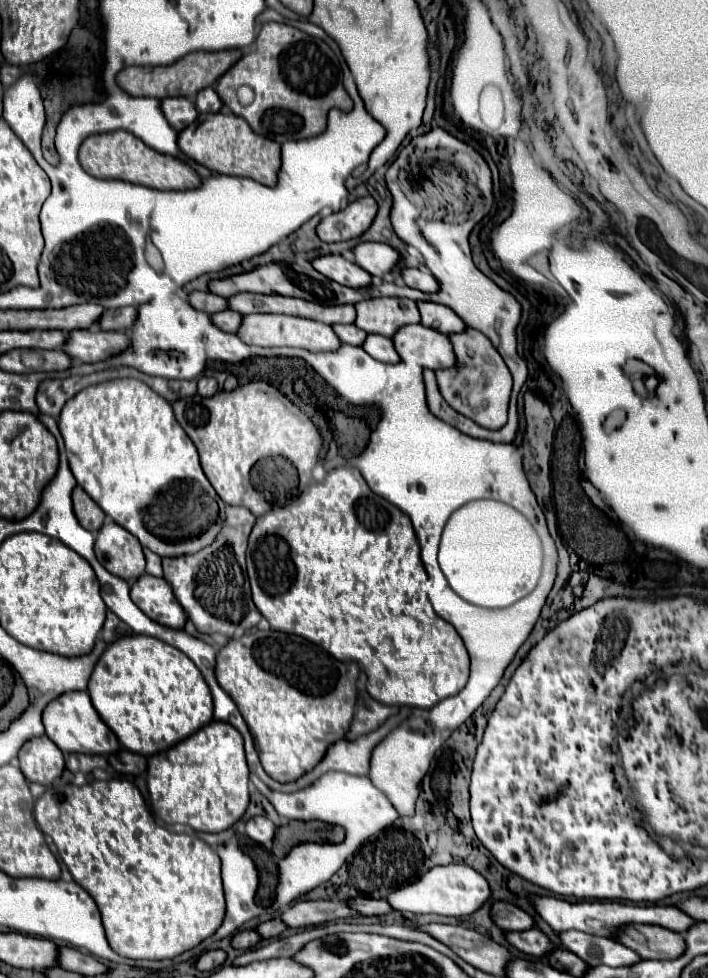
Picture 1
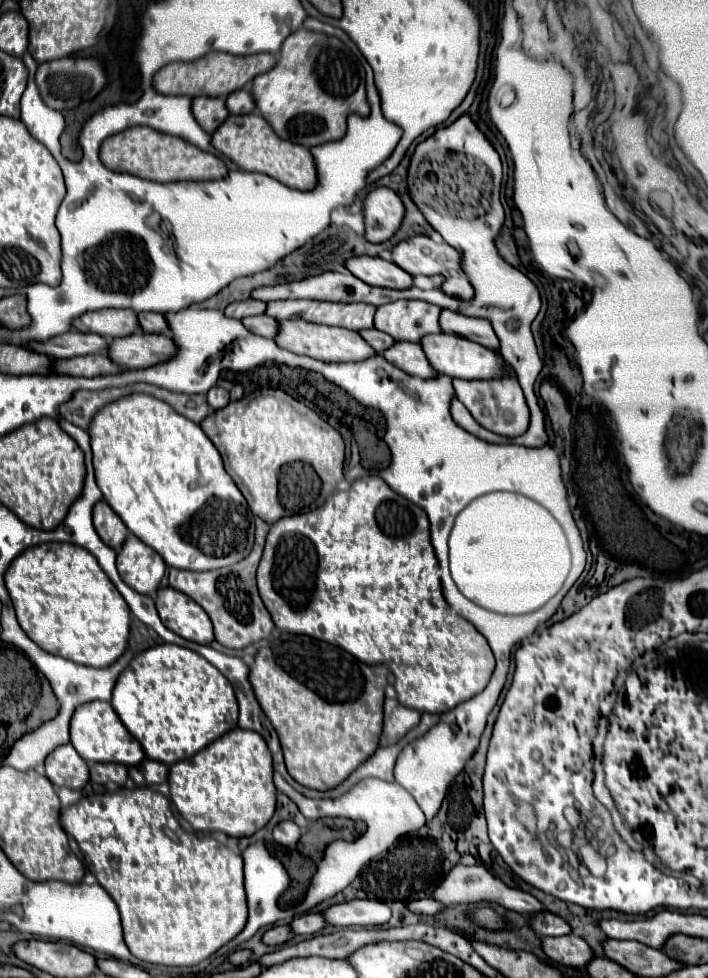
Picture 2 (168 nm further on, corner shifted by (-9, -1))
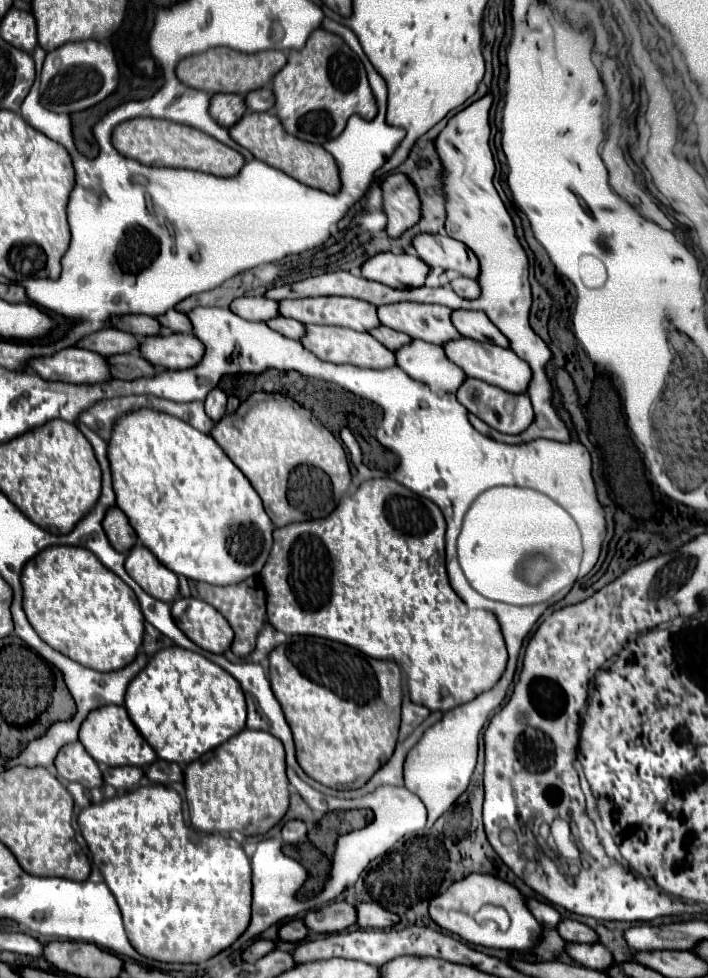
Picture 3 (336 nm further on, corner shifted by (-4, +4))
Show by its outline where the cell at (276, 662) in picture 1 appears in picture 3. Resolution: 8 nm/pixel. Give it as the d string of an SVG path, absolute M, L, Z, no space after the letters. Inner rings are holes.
M290 636L288 642L278 644L268 654L268 660L268 680L292 730L300 768L312 780L328 788L360 788L376 772L376 768L390 758L396 744L402 700L400 666L390 660L370 658L346 644L314 636Z

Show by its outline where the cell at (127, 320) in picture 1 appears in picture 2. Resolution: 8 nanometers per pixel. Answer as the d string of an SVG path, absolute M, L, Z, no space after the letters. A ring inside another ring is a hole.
M139 313L139 323L145 333L167 333L169 325L161 313Z

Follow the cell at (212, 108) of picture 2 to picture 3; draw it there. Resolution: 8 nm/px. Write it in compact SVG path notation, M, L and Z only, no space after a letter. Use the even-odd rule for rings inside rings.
M214 94L210 98L210 116L224 126L230 128L240 116L244 116L244 96L242 94Z

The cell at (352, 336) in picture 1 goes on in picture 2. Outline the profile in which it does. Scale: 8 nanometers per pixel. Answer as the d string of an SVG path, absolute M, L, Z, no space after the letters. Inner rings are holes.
M363 329L363 331L359 331L359 335L361 335L375 351L379 351L379 353L383 353L385 349L389 349L389 347L395 343L395 339L393 339L391 335L383 333L383 331L379 331L379 329Z

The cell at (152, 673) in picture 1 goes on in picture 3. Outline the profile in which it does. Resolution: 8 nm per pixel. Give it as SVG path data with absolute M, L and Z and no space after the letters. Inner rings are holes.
M180 646L164 648L148 660L128 684L124 708L156 756L180 766L246 728L246 702L240 684L218 664Z

